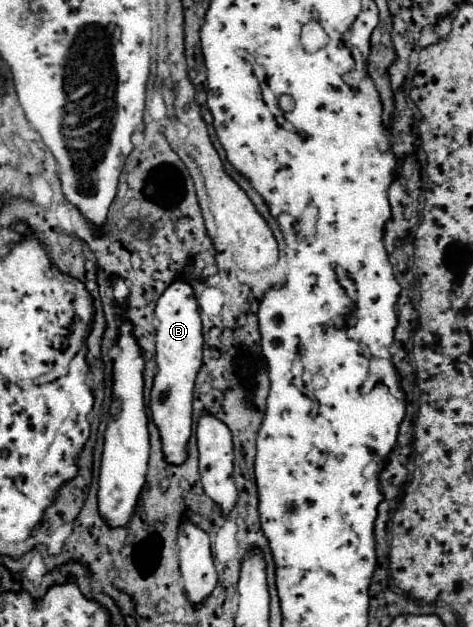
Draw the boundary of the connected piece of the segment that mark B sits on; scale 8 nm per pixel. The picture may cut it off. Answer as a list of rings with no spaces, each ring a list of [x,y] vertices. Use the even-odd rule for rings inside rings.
[[[174,281],[156,303],[156,377],[150,391],[150,415],[160,431],[164,459],[182,465],[188,457],[186,445],[192,435],[192,393],[202,363],[202,323],[194,291],[184,281]]]

